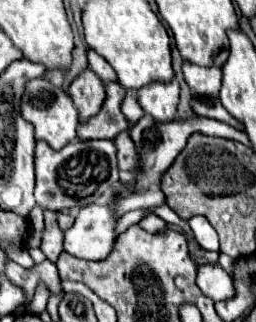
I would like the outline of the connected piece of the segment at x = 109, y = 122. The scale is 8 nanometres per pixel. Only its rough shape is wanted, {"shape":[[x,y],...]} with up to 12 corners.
{"shape":[[105,83],[99,115],[79,125],[79,139],[113,139],[129,129],[121,115],[125,89]]}

